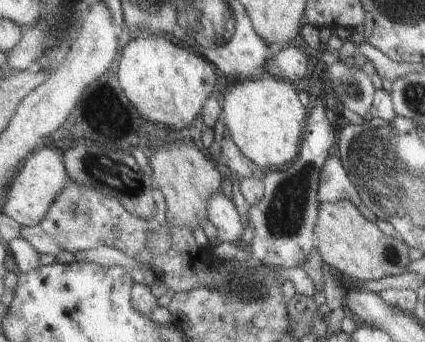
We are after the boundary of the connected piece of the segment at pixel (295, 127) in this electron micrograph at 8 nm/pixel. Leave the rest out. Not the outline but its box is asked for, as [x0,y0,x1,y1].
[220,73,308,170]

